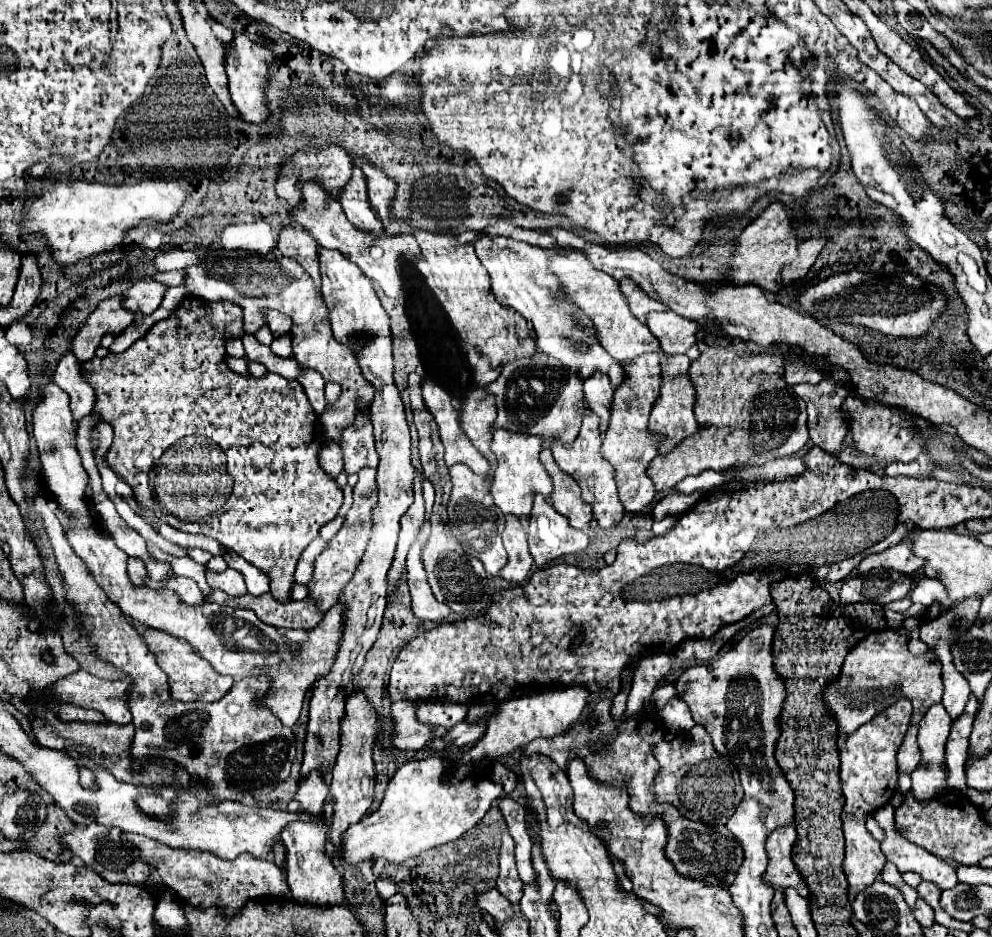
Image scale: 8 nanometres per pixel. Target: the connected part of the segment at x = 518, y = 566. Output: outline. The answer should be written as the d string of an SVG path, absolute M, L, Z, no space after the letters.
M515 515L505 517L503 545L507 549L507 565L499 571L499 577L509 583L523 583L533 569L533 557L527 547L527 533L523 523Z

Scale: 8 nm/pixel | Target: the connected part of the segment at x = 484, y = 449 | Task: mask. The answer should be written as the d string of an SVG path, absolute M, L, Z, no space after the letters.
M475 389L463 399L463 409L461 409L461 425L467 437L473 441L473 445L485 455L487 461L493 461L491 457L491 425L497 417L495 409L495 397L487 397L483 389Z

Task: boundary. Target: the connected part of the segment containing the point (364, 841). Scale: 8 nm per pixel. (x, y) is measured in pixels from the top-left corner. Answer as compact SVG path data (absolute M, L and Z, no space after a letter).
M441 757L403 763L389 781L379 809L347 829L347 837L343 837L347 861L365 861L367 857L375 857L377 861L383 857L391 863L403 863L427 849L455 841L483 819L503 791L491 779L475 781L475 773L467 775L459 785L447 785L443 783L445 773Z

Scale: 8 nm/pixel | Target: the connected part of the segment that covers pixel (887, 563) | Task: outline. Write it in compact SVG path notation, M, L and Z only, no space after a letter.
M903 541L895 547L889 547L881 553L873 553L873 555L867 555L857 573L867 573L871 569L877 569L877 567L883 567L883 569L895 569L895 571L901 571L901 573L915 573L919 571L925 563L925 559L913 555L913 543L911 541Z

